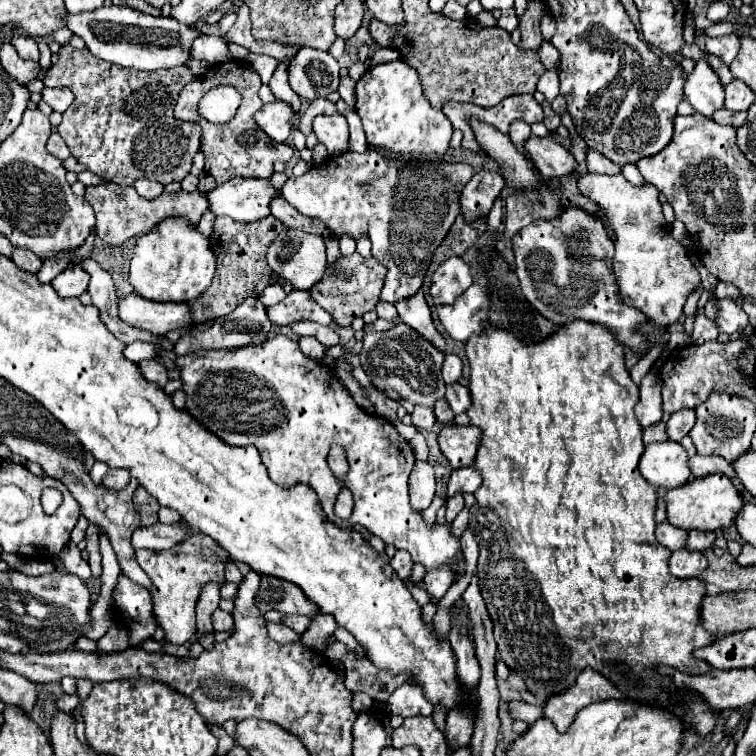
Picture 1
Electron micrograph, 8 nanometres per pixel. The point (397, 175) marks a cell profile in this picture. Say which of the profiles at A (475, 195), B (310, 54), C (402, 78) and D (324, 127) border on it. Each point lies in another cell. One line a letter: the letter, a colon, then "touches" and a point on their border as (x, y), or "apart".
A: touches (461, 191)
B: apart
C: touches (425, 159)
D: touches (340, 154)

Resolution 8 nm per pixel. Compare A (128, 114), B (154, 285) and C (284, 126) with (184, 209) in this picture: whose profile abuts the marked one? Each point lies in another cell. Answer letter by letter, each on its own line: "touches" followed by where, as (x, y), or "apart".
A: touches (120, 185)
B: touches (168, 218)
C: apart

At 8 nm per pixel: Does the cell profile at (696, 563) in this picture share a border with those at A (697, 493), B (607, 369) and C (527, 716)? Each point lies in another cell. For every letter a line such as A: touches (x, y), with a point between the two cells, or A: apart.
A: apart
B: touches (677, 575)
C: apart

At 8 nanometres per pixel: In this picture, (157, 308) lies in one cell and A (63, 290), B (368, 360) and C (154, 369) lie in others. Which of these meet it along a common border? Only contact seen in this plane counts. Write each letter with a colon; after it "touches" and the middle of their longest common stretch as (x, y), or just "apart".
A: apart
B: apart
C: apart

